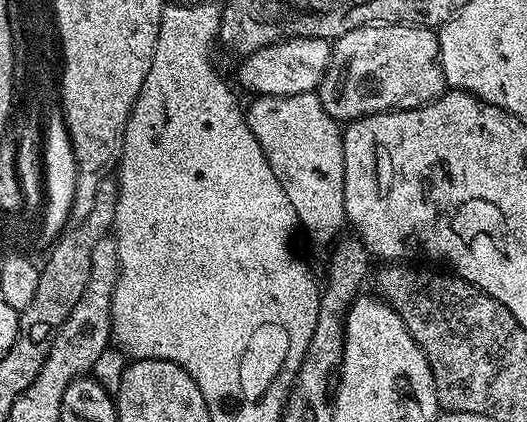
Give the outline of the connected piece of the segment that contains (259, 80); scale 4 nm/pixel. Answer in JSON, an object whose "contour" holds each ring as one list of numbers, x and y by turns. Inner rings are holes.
{"contour":[[285,39,282,43,272,43,240,60,237,75,247,90,259,95,298,95,308,91,316,92,321,86,321,76,329,68,329,58,333,55,330,40,327,39]]}

